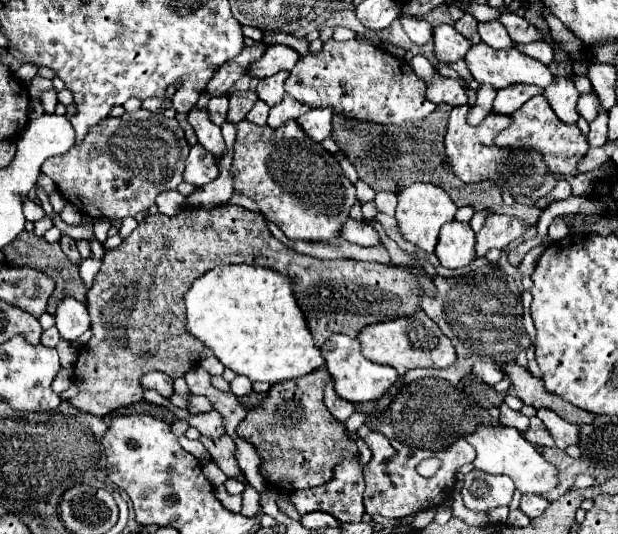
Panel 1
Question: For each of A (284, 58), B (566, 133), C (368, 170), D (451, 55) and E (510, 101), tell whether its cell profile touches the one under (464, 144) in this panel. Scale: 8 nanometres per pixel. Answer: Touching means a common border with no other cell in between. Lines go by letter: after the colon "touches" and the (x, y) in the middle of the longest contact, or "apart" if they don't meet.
A: apart
B: touches (500, 132)
C: touches (452, 168)
D: apart
E: touches (501, 114)

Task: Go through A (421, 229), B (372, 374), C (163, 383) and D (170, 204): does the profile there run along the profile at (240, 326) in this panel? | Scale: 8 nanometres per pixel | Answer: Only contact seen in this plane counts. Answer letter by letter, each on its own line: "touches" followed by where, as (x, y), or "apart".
A: apart
B: touches (322, 355)
C: apart
D: apart

